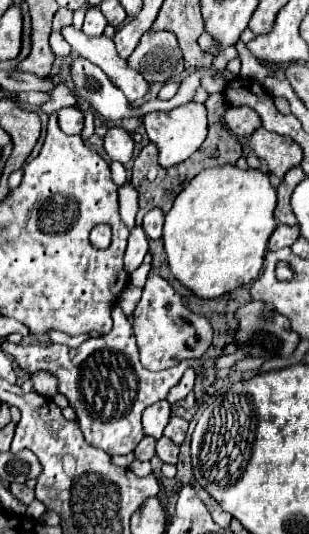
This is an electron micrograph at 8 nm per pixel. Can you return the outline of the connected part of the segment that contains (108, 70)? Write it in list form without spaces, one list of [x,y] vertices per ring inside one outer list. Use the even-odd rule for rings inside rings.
[[[73,26],[61,28],[61,34],[71,44],[73,52],[77,52],[81,58],[89,60],[91,64],[99,66],[109,76],[109,80],[125,94],[125,98],[129,102],[135,102],[147,94],[149,84],[137,70],[129,68],[127,60],[123,60],[117,54],[111,38],[107,38],[107,36],[89,38],[83,34],[83,30],[75,30]]]

